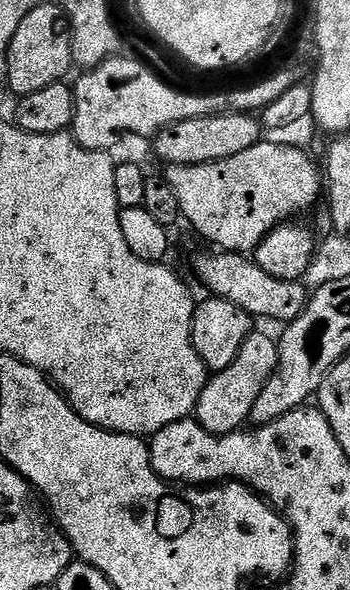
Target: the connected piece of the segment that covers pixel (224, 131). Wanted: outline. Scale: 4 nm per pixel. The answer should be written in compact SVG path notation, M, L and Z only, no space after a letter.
M226 113L173 123L154 138L153 144L156 155L167 161L168 166L204 165L241 155L241 151L249 151L249 147L258 145L260 140L261 121L258 116L249 113Z

